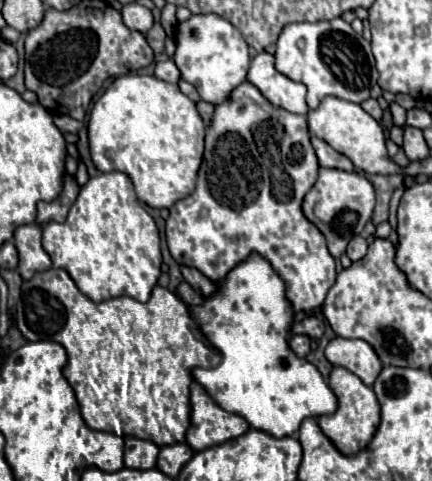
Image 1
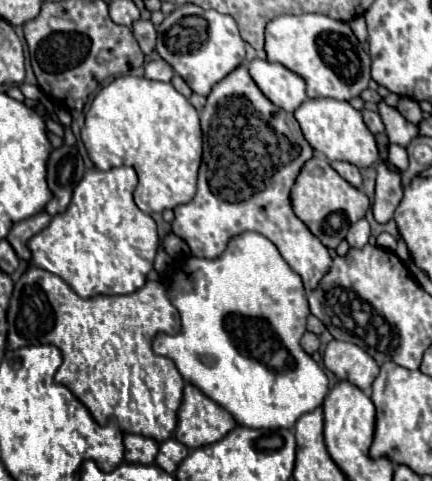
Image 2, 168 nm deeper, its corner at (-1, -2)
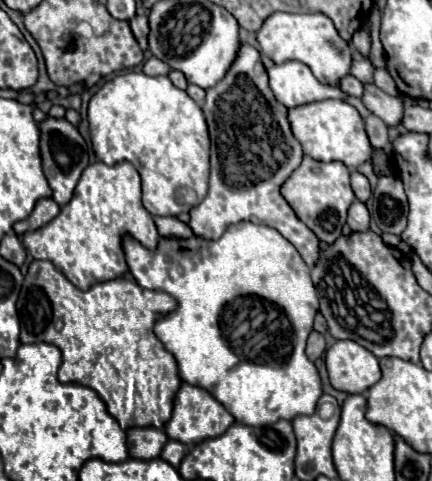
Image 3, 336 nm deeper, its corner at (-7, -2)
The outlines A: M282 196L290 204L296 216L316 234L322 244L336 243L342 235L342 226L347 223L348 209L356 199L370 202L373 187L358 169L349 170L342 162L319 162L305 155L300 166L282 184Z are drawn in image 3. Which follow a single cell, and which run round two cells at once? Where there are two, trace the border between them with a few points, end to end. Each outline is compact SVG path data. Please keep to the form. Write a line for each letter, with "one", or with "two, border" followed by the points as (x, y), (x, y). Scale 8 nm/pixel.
A: two, border (350, 170), (350, 186), (357, 198)

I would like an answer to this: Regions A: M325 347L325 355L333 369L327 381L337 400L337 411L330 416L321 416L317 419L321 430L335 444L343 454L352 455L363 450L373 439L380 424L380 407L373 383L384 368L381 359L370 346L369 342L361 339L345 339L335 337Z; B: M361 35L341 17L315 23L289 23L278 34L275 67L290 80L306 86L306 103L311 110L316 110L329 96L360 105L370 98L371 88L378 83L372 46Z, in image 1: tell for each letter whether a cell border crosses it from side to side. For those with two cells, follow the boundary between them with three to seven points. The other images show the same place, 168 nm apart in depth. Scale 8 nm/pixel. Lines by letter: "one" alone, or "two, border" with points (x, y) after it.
A: two, border (334, 367), (336, 365), (346, 367), (371, 387)
B: one

